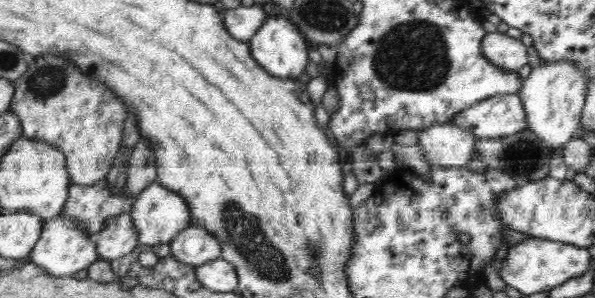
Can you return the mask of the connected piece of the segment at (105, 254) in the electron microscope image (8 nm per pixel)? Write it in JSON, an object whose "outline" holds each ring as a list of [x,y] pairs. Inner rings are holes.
{"outline":[[[129,212],[111,217],[95,238],[98,260],[114,261],[138,247],[139,232]]]}

